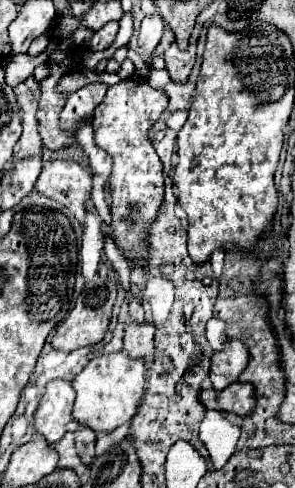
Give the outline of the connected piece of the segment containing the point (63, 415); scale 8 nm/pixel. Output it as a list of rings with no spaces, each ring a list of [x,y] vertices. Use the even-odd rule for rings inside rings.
[[[54,379],[46,385],[38,411],[34,413],[34,429],[48,443],[56,443],[66,433],[66,425],[72,421],[74,389],[70,381]]]

